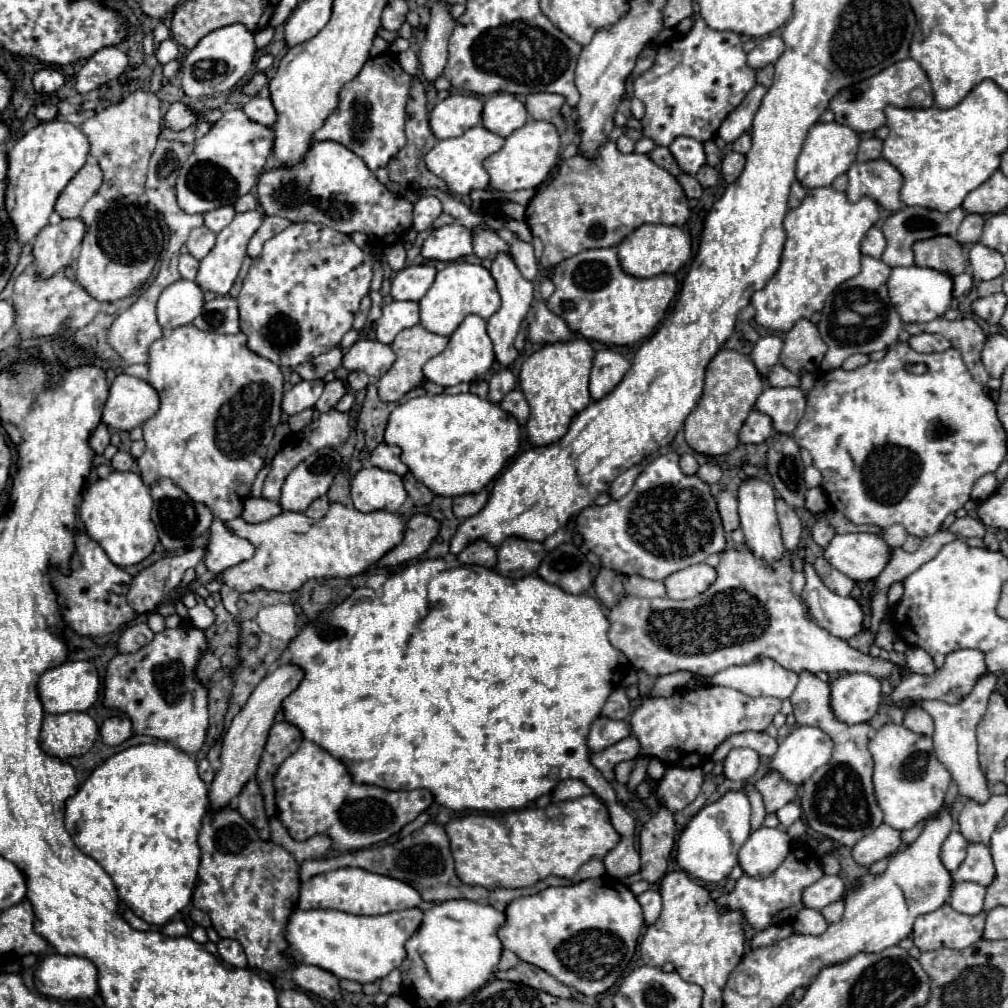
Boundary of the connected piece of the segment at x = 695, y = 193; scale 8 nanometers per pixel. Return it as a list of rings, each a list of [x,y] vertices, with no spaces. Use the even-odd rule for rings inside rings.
[[[681,172],[681,174],[677,176],[677,182],[683,186],[687,198],[699,198],[701,192],[703,192],[701,184],[699,184],[693,176],[687,176],[687,172]]]

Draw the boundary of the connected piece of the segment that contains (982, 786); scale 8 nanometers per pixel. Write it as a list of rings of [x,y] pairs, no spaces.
[[[987,674],[983,676],[975,688],[971,690],[971,694],[961,700],[959,704],[947,704],[943,700],[919,700],[919,702],[907,702],[903,706],[903,710],[907,712],[911,706],[921,706],[925,712],[929,712],[929,716],[935,722],[935,736],[933,736],[933,744],[935,744],[935,754],[937,760],[949,770],[953,782],[959,788],[959,794],[975,800],[977,804],[983,804],[983,800],[987,800],[987,796],[991,796],[989,792],[989,784],[987,778],[979,766],[979,758],[977,758],[977,740],[975,740],[975,728],[981,720],[981,716],[985,714],[987,708],[987,700],[991,696],[991,692],[997,686],[999,676],[995,674]]]

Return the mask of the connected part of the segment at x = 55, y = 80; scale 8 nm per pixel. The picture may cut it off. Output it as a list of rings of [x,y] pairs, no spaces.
[[[43,68],[43,70],[35,72],[35,76],[33,76],[33,88],[39,94],[57,92],[63,86],[63,82],[65,82],[63,74],[57,72],[57,70],[53,70],[53,68]]]

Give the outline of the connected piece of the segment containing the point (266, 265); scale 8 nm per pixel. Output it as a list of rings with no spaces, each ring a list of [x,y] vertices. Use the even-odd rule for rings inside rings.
[[[315,222],[291,224],[267,240],[263,252],[253,260],[237,296],[241,332],[247,336],[247,346],[273,364],[291,368],[339,346],[345,332],[349,332],[353,326],[353,316],[359,310],[361,298],[369,292],[377,256],[377,252],[365,252],[355,246],[347,234]]]

